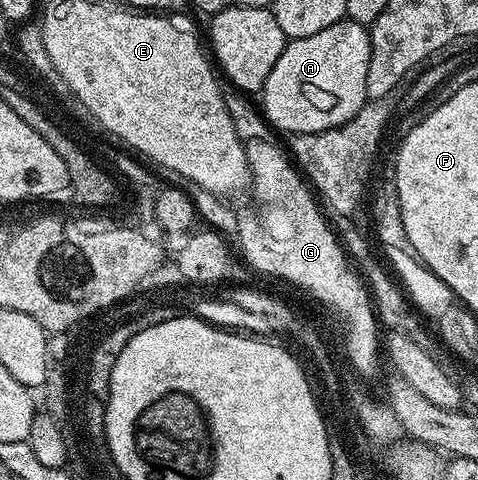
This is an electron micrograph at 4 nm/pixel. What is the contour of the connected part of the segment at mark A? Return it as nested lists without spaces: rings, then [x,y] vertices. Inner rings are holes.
[[[351,20],[331,23],[307,39],[286,44],[283,55],[275,59],[271,75],[259,100],[265,104],[264,120],[269,120],[285,135],[318,133],[347,123],[366,103],[367,67],[371,63],[371,39],[366,26]]]

